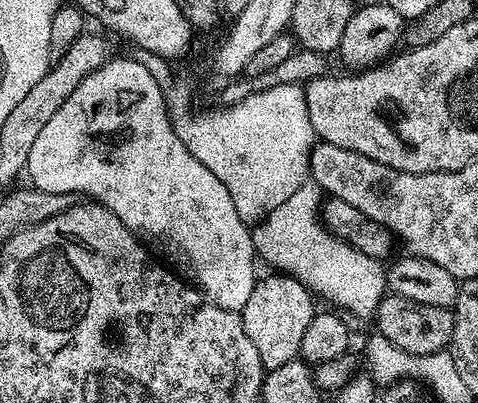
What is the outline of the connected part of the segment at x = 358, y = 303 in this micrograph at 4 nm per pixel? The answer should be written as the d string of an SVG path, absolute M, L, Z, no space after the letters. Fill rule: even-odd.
M313 180L305 181L281 206L272 210L266 219L251 229L252 245L255 246L257 257L285 275L293 275L317 296L328 300L333 307L352 313L356 316L373 317L381 298L386 294L387 275L383 263L370 258L346 241L338 239L324 227L319 218L324 201L324 193Z

